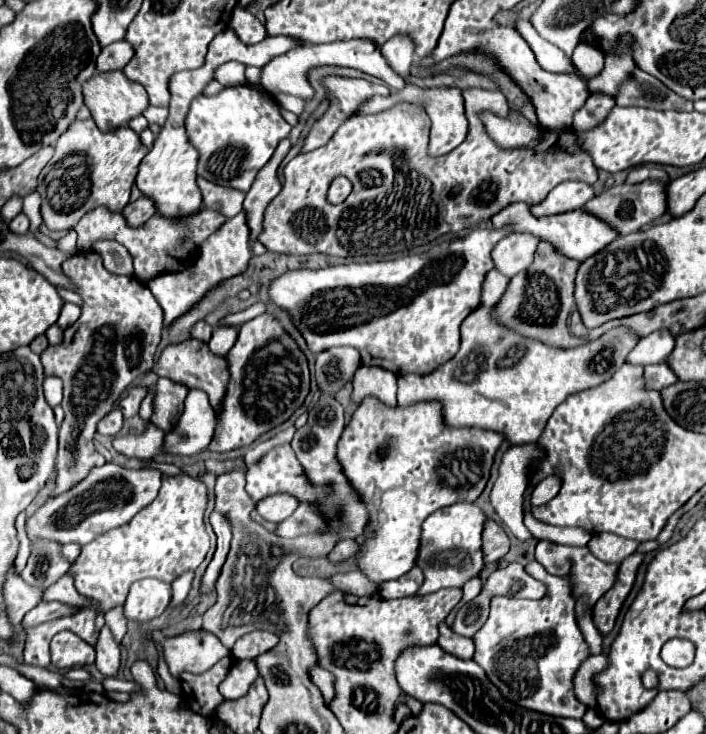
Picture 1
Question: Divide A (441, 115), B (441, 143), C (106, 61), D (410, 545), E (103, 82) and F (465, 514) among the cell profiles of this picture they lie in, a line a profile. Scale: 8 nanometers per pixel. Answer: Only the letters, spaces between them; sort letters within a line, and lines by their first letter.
A B
C
D
E
F

